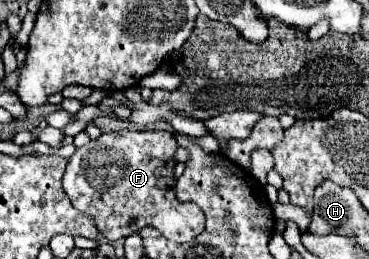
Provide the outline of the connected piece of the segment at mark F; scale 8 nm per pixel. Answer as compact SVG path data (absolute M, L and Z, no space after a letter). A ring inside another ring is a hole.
M165 130L101 134L97 140L77 148L69 158L63 188L73 206L89 216L107 240L127 238L145 226L153 226L173 242L191 242L203 232L205 214L195 204L175 198L173 168L177 164L177 148L177 140Z

